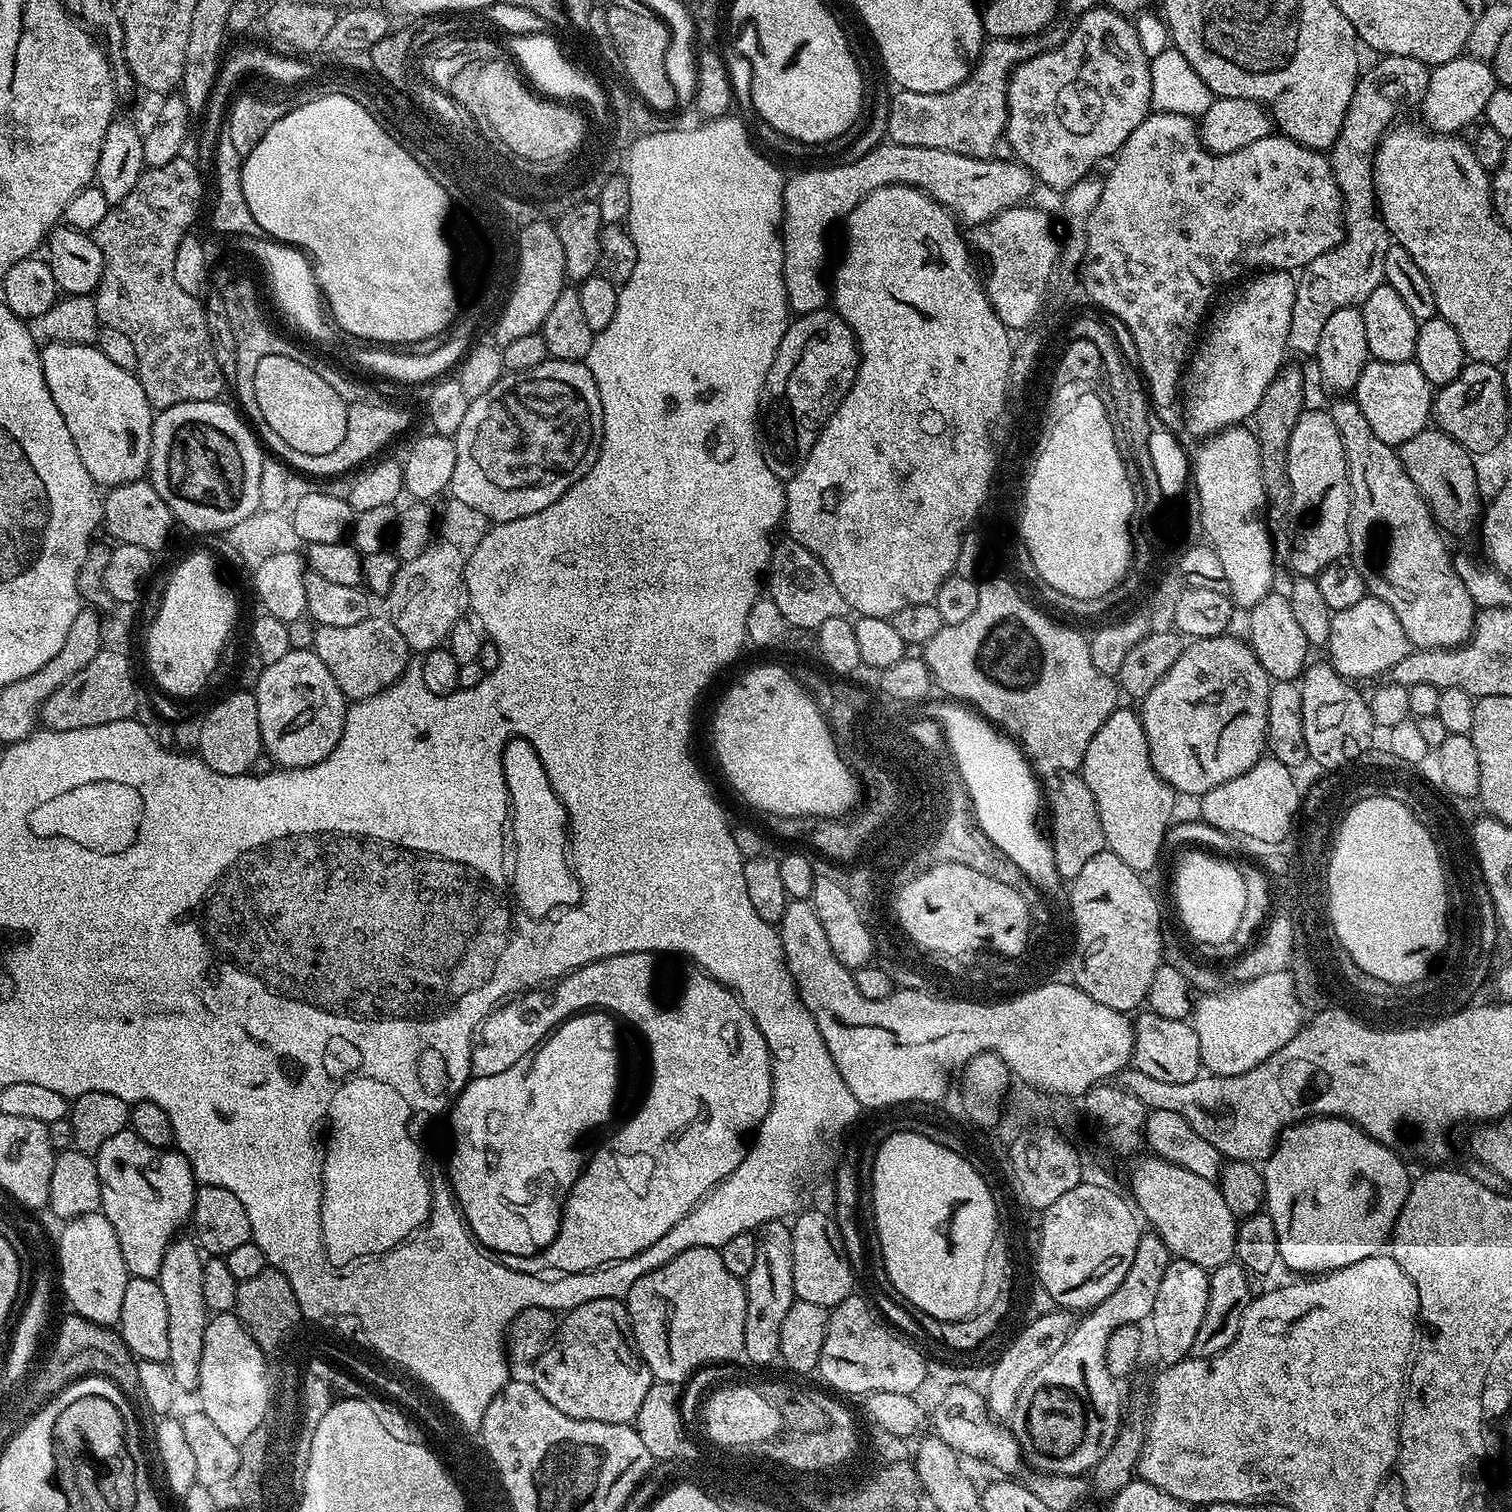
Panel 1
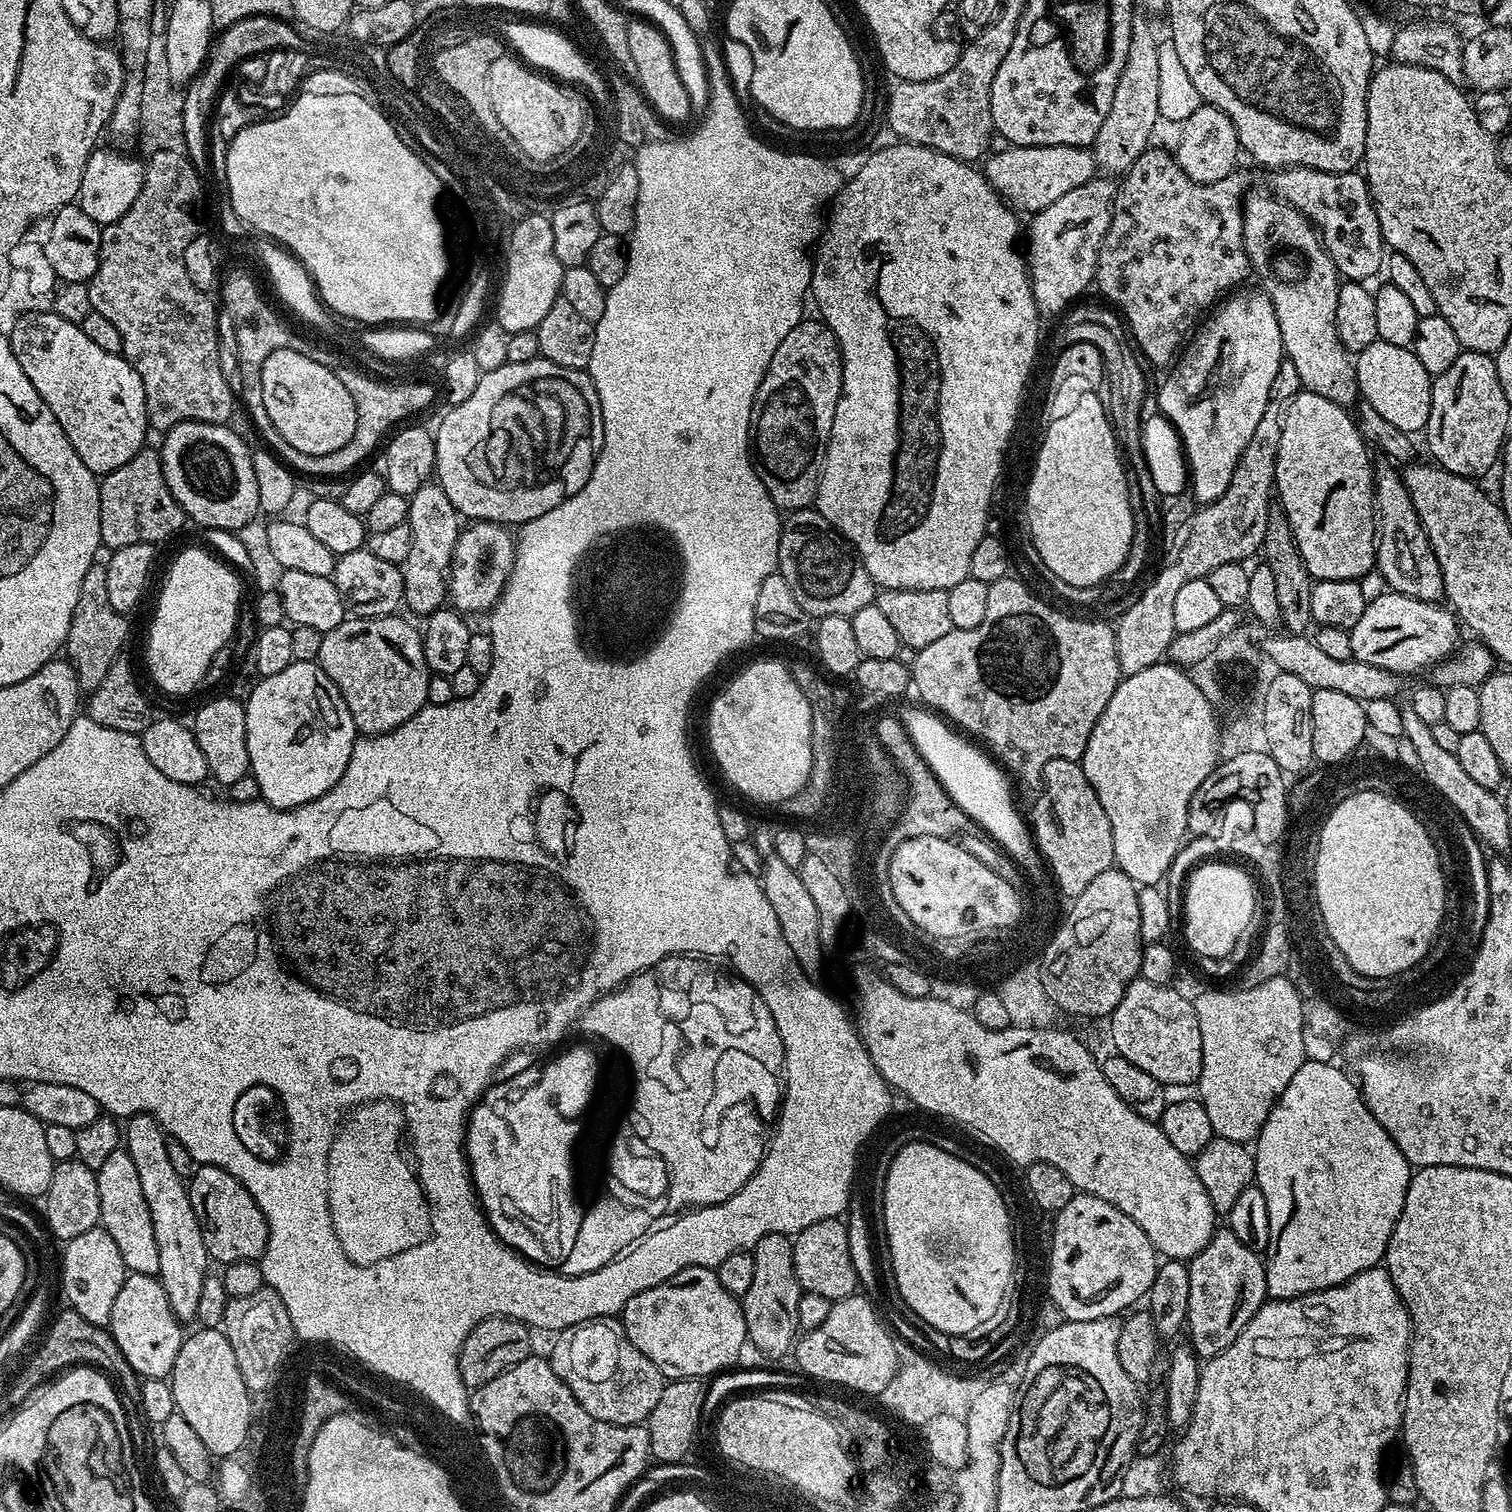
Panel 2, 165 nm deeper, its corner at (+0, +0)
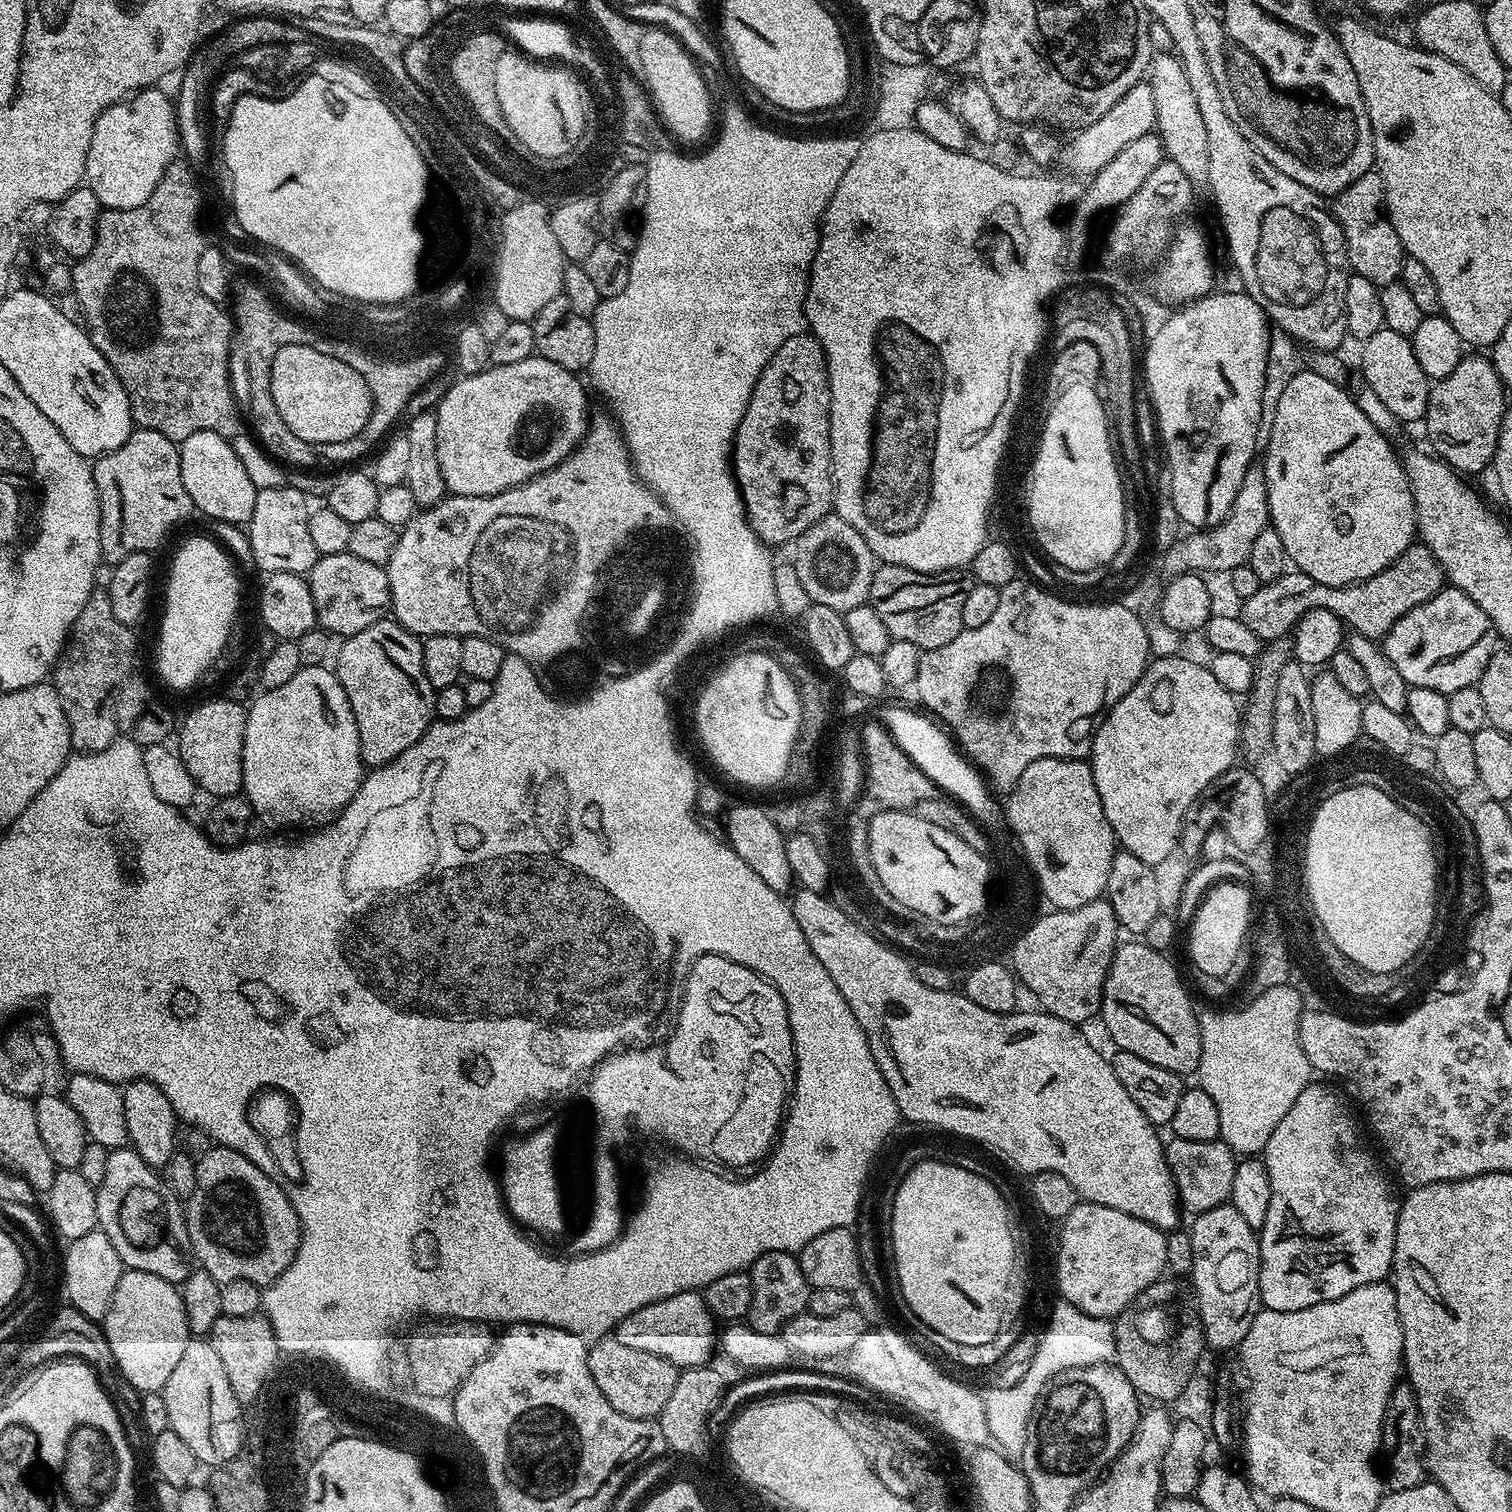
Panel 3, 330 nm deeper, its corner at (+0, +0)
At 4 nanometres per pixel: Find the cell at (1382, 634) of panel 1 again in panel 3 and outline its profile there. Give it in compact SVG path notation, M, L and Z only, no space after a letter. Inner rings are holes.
M1445 586L1422 606L1406 613L1384 635L1382 647L1386 658L1394 662L1398 674L1414 688L1438 690L1445 694L1479 685L1486 662L1498 650L1496 628L1486 618L1482 606L1462 590Z

